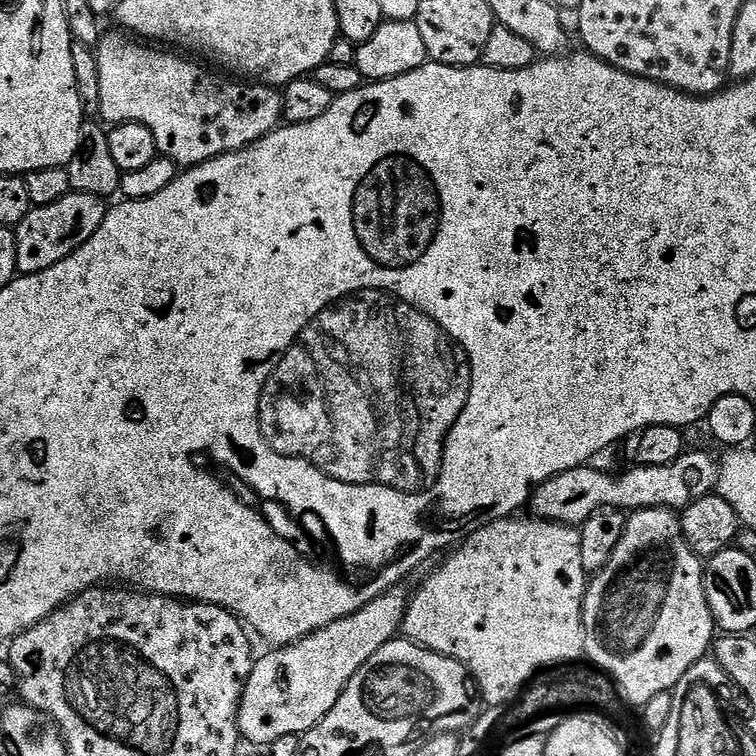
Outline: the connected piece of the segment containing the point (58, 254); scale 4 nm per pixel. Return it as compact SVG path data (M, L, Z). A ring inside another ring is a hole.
M74 191L58 198L58 202L50 202L50 206L31 208L26 218L14 228L18 246L17 273L22 276L38 274L65 260L71 252L78 250L78 246L94 238L94 230L102 226L105 211L106 204L101 197Z

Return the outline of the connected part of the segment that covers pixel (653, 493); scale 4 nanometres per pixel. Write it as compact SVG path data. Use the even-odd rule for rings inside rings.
M685 451L673 464L666 466L639 466L629 467L629 472L621 476L608 477L606 473L599 472L596 466L585 466L566 470L544 484L540 484L533 492L530 508L542 520L549 520L555 524L570 524L579 526L590 518L590 514L599 512L601 508L619 508L631 514L641 508L671 508L682 510L698 498L716 492L716 479L720 473L717 457L708 452Z

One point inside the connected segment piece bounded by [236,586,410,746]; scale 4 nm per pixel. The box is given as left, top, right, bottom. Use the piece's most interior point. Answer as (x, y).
(291, 689)

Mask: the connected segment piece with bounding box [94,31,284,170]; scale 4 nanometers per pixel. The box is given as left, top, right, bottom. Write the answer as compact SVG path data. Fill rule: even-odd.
M119 31L116 32L110 33L109 36L108 33L101 35L100 43L94 49L98 62L98 86L100 87L98 90L99 119L108 126L130 122L145 124L150 134L154 134L157 153L161 157L172 160L181 169L194 168L197 164L205 164L208 160L218 158L222 154L248 148L266 134L275 132L281 123L284 102L281 93L275 87L259 82L249 84L237 82L227 75L215 76L214 73L207 72L202 65L195 64L195 62L200 63L195 59L183 60L182 57L175 56L175 54L180 55L175 51L165 50L160 46L149 46Z

